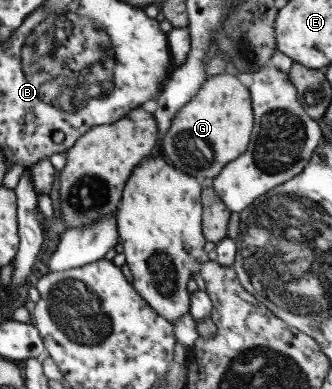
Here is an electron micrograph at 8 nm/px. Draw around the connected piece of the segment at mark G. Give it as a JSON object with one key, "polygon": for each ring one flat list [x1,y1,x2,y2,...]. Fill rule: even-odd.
{"polygon":[[224,72,207,77,199,93,173,115,171,129,161,139,161,149,171,165,201,182,205,177,215,177,219,169,239,157,251,137,252,109,248,89,237,81,235,74]]}

